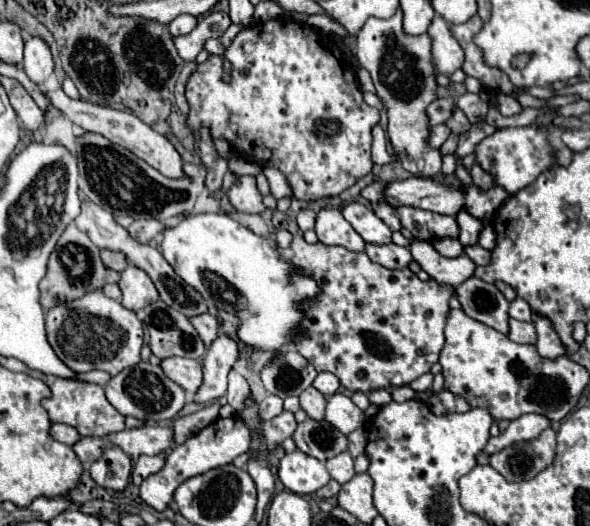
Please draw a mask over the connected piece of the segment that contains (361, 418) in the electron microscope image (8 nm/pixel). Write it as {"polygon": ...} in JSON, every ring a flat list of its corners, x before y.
{"polygon":[[337,392,327,400,327,410,325,410,325,420,339,428,343,434,351,434,353,430,361,428,365,422,365,412,359,410,349,396]]}

